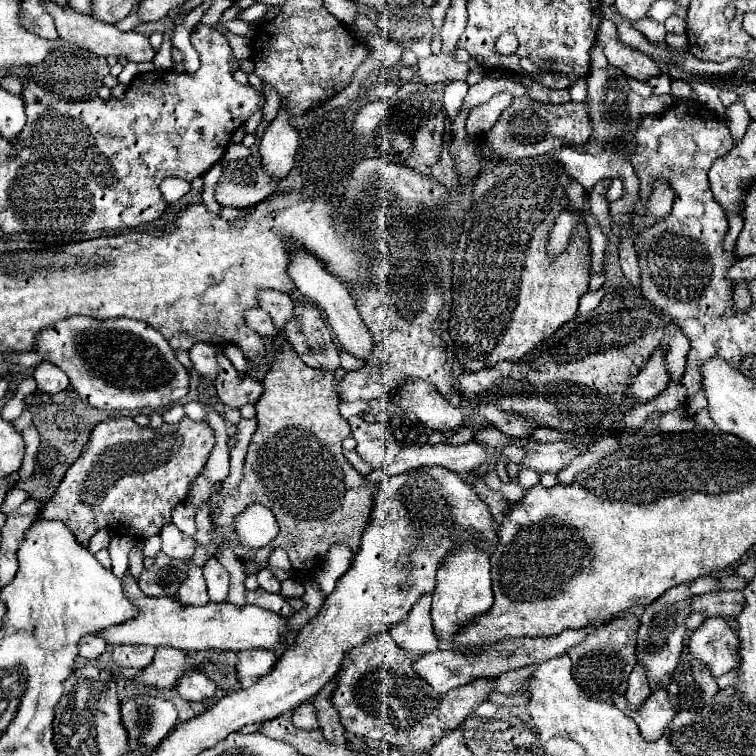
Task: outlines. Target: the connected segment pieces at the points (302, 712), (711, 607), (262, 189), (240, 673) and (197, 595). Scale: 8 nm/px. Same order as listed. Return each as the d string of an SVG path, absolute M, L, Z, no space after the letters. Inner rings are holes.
M306 702L306 704L300 704L294 712L292 712L292 724L298 726L298 728L304 728L304 730L318 730L320 724L318 724L318 718L316 718L316 708L312 702Z
M740 590L710 592L690 598L690 612L706 612L708 616L738 618L742 608L744 608L744 596Z
M246 158L246 160L234 160L234 162L228 162L222 170L222 176L216 184L216 200L220 204L226 204L226 206L234 206L234 208L248 208L256 202L260 202L266 197L274 194L278 190L278 183L269 177L264 170L260 167L260 158Z
M244 650L238 654L236 678L242 686L248 686L252 680L268 674L276 664L272 650Z
M192 568L188 578L182 582L176 598L180 604L206 604L208 602L208 592L206 592L206 582L202 576L202 568Z

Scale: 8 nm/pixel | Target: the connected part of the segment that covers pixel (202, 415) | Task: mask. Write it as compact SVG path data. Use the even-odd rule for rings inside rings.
M188 402L188 404L184 404L184 410L186 410L186 416L192 418L194 422L204 422L206 420L206 410L200 402Z

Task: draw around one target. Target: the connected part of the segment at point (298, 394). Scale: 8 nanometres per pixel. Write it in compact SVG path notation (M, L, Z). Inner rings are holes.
M281 348L277 351L272 368L262 380L264 392L260 400L254 404L258 426L250 440L248 454L244 460L244 476L240 486L234 490L234 494L220 504L214 538L218 544L222 544L224 540L230 540L240 560L256 562L260 568L268 566L268 558L274 548L284 548L288 552L292 570L296 570L296 574L314 574L320 568L330 546L340 542L340 544L346 544L352 552L358 550L362 530L366 528L366 524L370 524L370 516L372 516L372 504L374 504L372 488L380 488L380 486L374 482L368 482L366 476L356 472L342 454L342 440L350 436L350 424L338 414L338 398L334 394L332 372L314 370L306 366L292 350L292 348ZM252 504L262 504L270 508L280 526L278 536L268 546L262 546L258 550L242 546L238 542L238 534L234 532L234 516L244 512Z

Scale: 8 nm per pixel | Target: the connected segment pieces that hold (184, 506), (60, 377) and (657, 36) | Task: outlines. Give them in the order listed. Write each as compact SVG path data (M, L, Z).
M182 502L182 504L178 504L178 508L172 512L172 522L174 522L186 536L192 536L192 534L196 534L194 514L196 514L196 508L194 508L190 502Z
M42 362L40 366L36 366L32 376L38 384L38 390L46 392L46 394L58 394L58 392L66 390L70 384L68 376L58 366L54 366L50 362Z
M650 16L642 18L642 20L628 20L636 30L640 30L642 34L646 34L646 38L654 44L660 44L664 42L664 36L666 36L666 30L664 30L664 24L652 20Z

